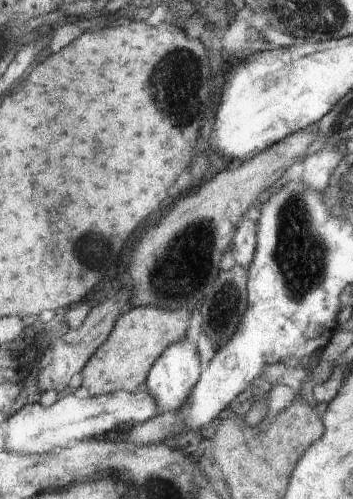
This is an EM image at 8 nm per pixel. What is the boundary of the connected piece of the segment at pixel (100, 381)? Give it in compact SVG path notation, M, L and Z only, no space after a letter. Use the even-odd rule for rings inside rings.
M156 307L125 308L117 318L109 337L97 348L82 369L82 393L107 395L123 390L135 392L146 381L148 371L163 350L185 337L190 315L185 309L169 311Z

